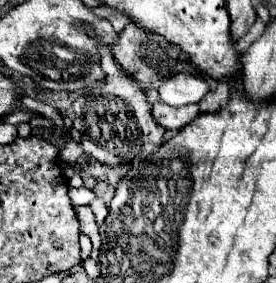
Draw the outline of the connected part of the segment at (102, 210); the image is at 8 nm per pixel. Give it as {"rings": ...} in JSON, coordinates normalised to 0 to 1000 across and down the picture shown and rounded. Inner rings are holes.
{"rings":[[[341,700],[341,707],[326,714],[326,735],[333,735],[341,763],[348,763],[348,784],[370,792],[370,784],[384,777],[384,763],[391,763],[391,721],[384,721],[370,700]]]}

